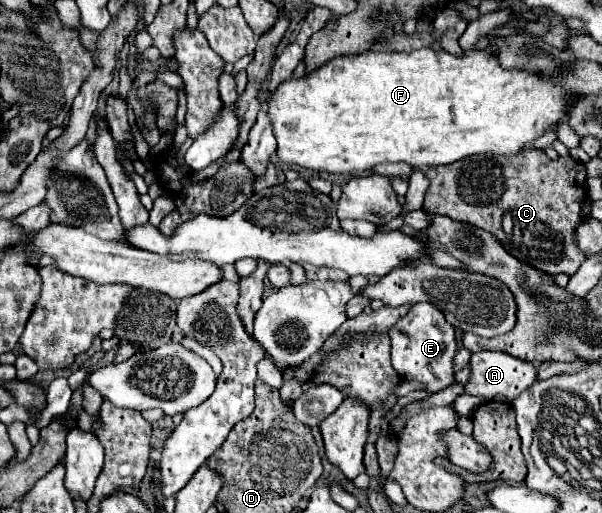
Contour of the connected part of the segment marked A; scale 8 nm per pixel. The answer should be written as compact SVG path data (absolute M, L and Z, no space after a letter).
M484 350L484 352L472 354L470 358L470 380L464 384L464 392L470 396L482 396L486 400L504 396L512 402L514 398L518 398L518 394L522 394L522 390L528 390L534 384L534 380L538 380L534 364L512 358L510 354Z

